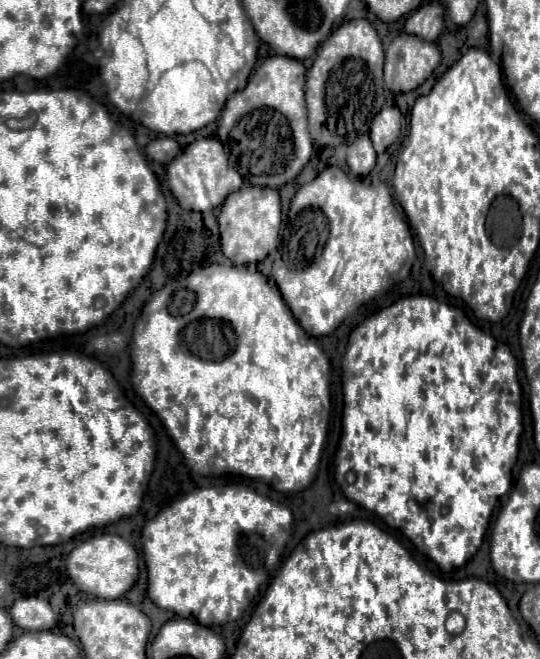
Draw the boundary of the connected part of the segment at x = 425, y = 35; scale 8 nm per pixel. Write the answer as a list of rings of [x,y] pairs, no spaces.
[[[435,2],[423,4],[405,20],[405,32],[413,36],[421,36],[423,40],[429,42],[435,42],[439,38],[441,28],[443,28],[443,6]]]

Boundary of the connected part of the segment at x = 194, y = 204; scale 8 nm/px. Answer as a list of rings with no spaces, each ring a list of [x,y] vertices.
[[[203,138],[189,144],[177,158],[173,158],[167,164],[167,182],[179,206],[197,212],[209,212],[221,206],[227,194],[219,188],[219,172],[225,166],[227,166],[227,154],[217,138]]]

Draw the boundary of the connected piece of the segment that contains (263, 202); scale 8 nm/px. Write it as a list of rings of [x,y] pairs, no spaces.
[[[245,186],[227,196],[217,220],[221,230],[221,250],[233,264],[261,262],[279,244],[279,224],[281,224],[279,192],[275,188]]]

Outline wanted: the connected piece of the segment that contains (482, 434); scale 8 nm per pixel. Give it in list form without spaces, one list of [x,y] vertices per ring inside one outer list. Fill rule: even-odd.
[[[415,295],[401,298],[395,304],[374,313],[351,332],[347,352],[341,364],[345,408],[343,434],[335,454],[335,480],[351,502],[375,512],[391,528],[401,530],[417,546],[417,550],[435,560],[443,572],[461,568],[479,550],[493,508],[498,506],[501,496],[512,488],[512,468],[517,462],[519,436],[523,430],[519,396],[521,388],[517,379],[516,359],[506,344],[498,342],[492,335],[473,326],[467,320],[469,318],[459,308],[439,302],[431,296]]]

